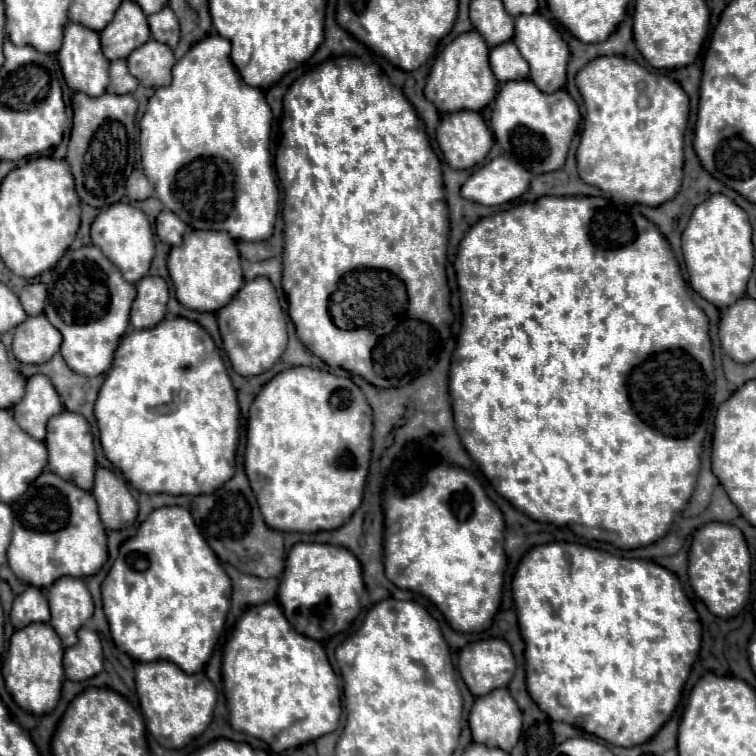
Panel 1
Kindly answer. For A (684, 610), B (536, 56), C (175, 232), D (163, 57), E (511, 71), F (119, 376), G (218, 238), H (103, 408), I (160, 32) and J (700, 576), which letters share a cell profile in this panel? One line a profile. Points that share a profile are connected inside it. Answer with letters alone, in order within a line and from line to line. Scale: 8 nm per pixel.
A
B
C
D
E
F H
G
I
J

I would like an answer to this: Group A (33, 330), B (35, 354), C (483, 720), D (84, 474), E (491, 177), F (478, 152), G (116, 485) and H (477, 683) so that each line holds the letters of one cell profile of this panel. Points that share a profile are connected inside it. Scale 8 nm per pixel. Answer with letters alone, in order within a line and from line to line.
A B
C
D
E
F
G
H

